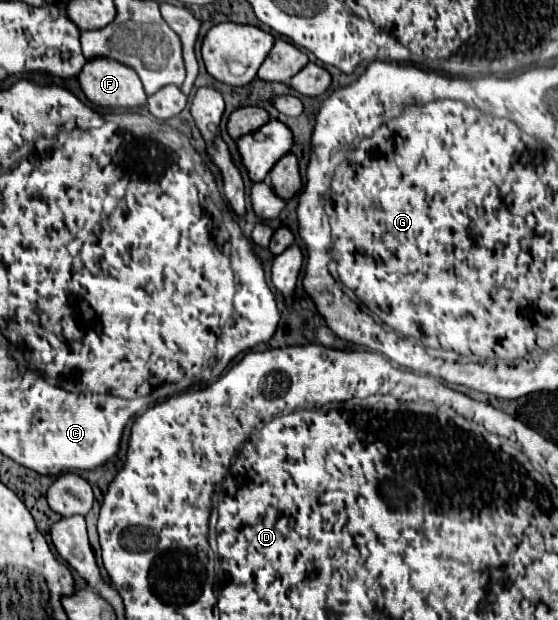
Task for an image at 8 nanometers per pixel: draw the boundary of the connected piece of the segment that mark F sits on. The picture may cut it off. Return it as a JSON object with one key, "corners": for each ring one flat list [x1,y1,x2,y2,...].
{"corners":[[98,58,88,62,78,80,82,92,94,106,122,110,146,106,146,94,134,70,114,60]]}

